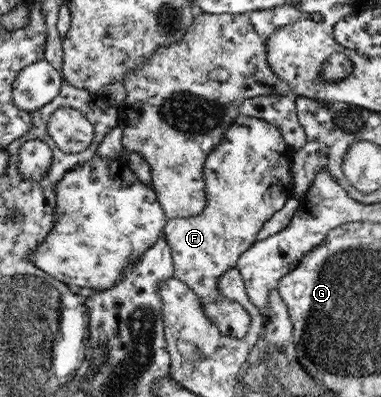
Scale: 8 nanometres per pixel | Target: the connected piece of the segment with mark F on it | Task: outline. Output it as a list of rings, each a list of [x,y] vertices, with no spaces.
[[[238,115],[234,125],[228,130],[220,145],[213,149],[204,164],[204,181],[207,190],[207,204],[203,212],[191,217],[168,219],[163,233],[171,246],[172,261],[175,263],[173,278],[182,281],[189,289],[199,295],[203,309],[211,323],[221,335],[231,338],[243,338],[250,331],[252,317],[248,308],[219,292],[219,281],[225,272],[236,267],[240,256],[256,243],[261,227],[291,200],[295,193],[293,181],[293,155],[296,150],[288,147],[284,136],[271,123],[259,117]]]

